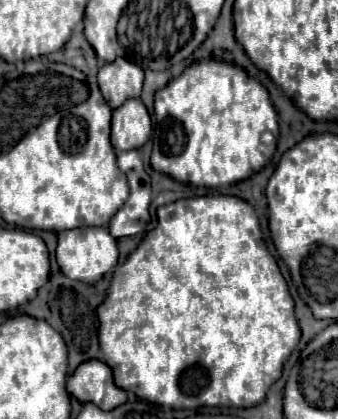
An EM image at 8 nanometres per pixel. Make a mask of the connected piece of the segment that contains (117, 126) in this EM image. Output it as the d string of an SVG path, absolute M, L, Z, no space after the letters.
M129 99L113 111L111 145L115 151L139 149L151 135L151 117L141 99Z

